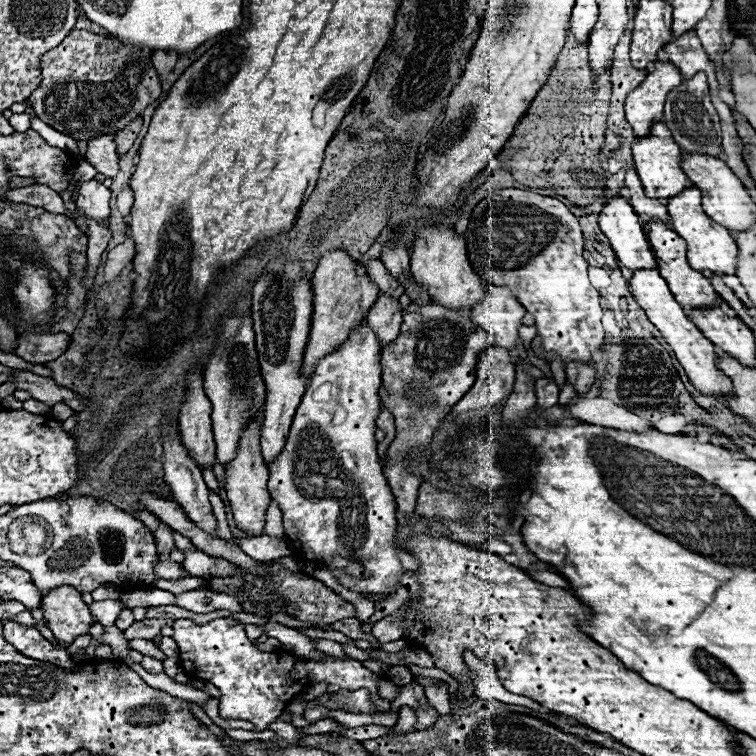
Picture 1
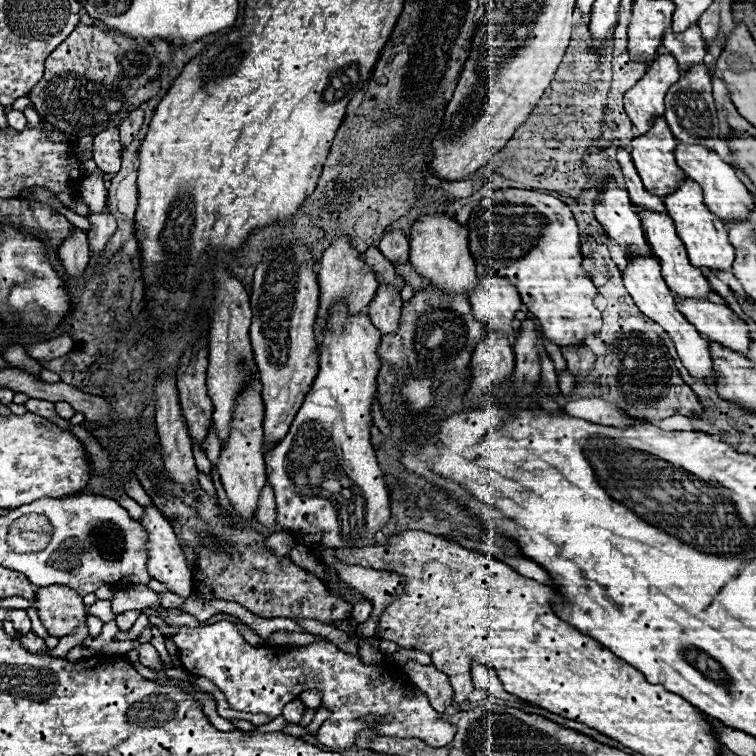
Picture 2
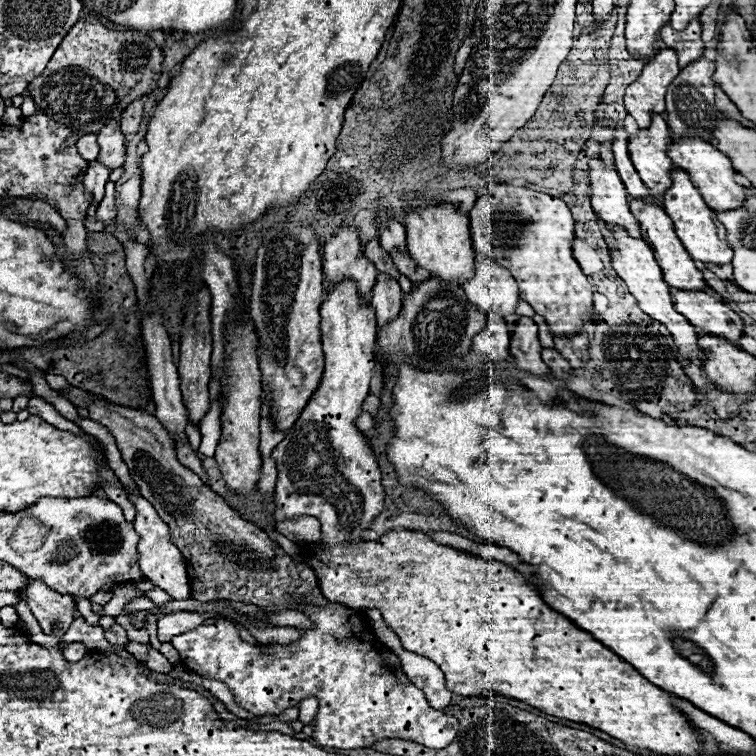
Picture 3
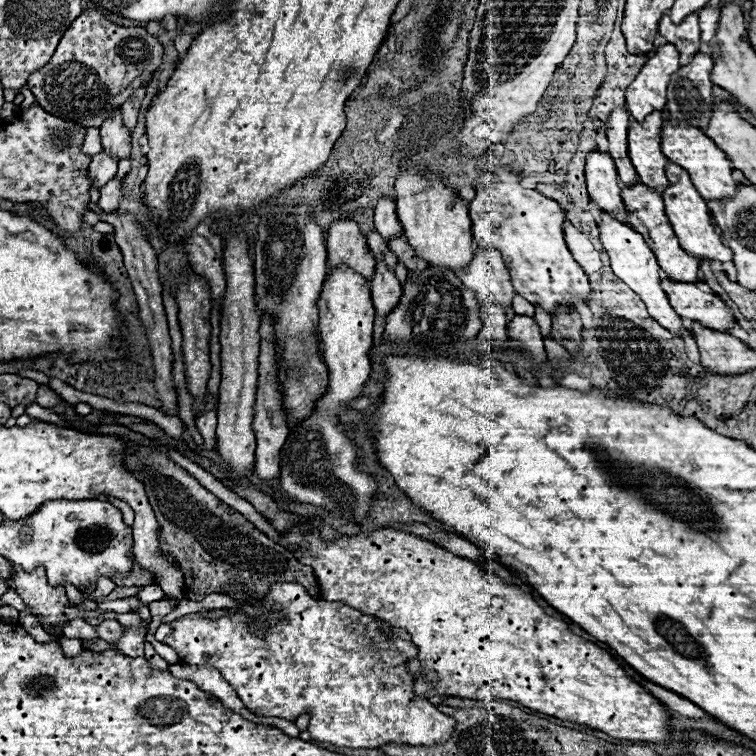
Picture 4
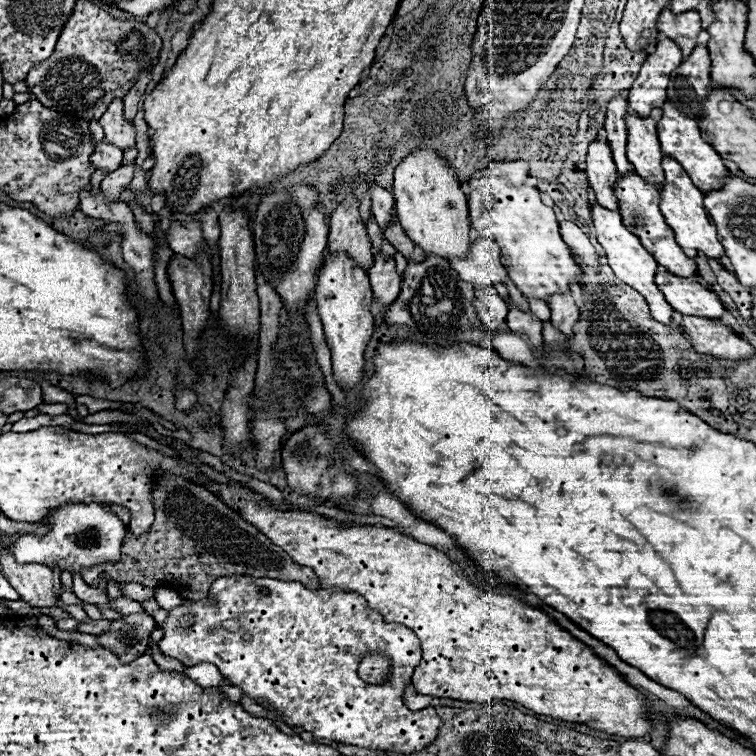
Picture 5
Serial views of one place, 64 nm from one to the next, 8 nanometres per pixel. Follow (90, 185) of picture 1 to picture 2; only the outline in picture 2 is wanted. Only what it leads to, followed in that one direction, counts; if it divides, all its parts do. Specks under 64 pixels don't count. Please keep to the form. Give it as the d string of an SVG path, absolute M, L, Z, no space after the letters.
M96 168L90 176L86 176L82 180L82 186L80 186L80 194L82 194L82 200L88 204L88 208L92 212L100 212L102 208L106 210L106 188L104 188L104 172L100 168Z

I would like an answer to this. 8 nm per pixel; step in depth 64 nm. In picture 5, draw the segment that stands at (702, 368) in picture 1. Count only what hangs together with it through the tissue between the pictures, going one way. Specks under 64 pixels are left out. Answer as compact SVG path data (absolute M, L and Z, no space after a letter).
M598 202L590 204L590 216L592 216L592 224L594 224L594 232L596 232L596 238L598 242L602 244L606 256L608 256L608 262L610 262L610 268L614 270L614 274L628 286L632 286L634 290L638 290L648 306L650 306L650 314L658 320L658 322L670 322L670 314L672 314L672 308L670 304L666 302L664 294L654 286L654 270L658 266L658 262L654 260L654 256L638 242L638 238L634 234L630 234L622 222L620 222L620 214L614 212L614 210L606 210L602 208Z

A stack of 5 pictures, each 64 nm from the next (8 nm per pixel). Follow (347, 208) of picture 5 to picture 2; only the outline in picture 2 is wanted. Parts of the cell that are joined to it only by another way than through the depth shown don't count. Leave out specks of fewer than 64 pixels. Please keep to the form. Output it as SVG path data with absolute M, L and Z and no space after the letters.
M340 236L336 242L332 242L322 258L320 258L320 270L318 270L318 284L320 284L320 312L318 312L318 320L316 320L316 342L320 344L322 340L322 330L324 330L324 320L326 320L326 312L328 308L334 304L336 298L348 298L348 310L352 314L360 314L368 308L370 300L374 298L374 292L378 290L378 280L376 274L370 266L366 266L366 262L360 258L358 250L352 246L348 236Z

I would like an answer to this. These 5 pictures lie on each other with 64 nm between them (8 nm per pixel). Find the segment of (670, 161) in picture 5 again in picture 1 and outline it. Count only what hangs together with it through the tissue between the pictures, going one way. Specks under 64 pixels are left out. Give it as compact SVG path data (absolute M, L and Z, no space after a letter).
M696 186L682 190L680 194L668 198L668 214L672 220L674 230L686 240L688 244L688 262L696 270L712 270L716 274L734 274L736 272L736 254L738 248L726 228L718 222L710 220L710 216L700 206L700 190Z

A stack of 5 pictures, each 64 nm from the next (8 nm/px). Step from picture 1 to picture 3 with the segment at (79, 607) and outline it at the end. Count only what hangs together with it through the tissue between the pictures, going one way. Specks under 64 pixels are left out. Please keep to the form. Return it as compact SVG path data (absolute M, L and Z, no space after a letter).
M28 578L26 590L20 594L28 602L32 614L38 618L44 634L62 636L76 616L76 604L70 594L50 590L44 582Z

